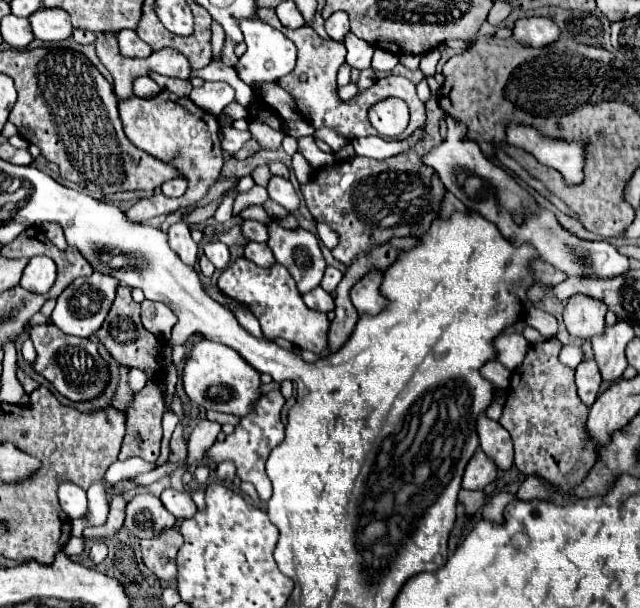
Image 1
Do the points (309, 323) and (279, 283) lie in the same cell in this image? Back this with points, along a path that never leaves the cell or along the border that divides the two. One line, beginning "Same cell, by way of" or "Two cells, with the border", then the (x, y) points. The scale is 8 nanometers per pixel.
Same cell, by way of (309, 322), (301, 309), (280, 289)

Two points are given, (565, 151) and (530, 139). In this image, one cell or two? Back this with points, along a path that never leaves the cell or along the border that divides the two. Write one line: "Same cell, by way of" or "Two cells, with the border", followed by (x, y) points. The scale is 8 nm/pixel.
Same cell, by way of (548, 150)

